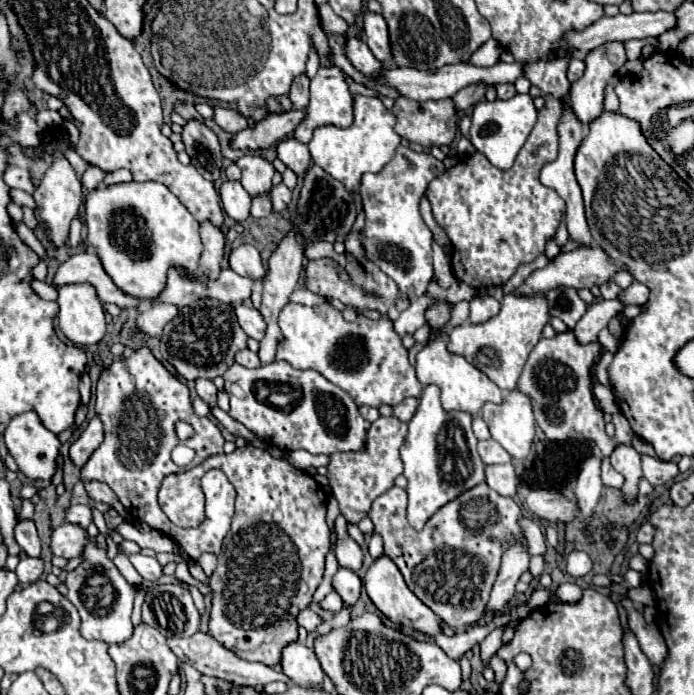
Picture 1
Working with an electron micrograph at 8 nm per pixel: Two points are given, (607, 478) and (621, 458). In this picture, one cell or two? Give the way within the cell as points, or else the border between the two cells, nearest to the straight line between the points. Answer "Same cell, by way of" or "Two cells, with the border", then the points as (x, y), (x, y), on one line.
Two cells, with the border (609, 457), (609, 462), (612, 464), (612, 467), (624, 476), (625, 483), (621, 489)

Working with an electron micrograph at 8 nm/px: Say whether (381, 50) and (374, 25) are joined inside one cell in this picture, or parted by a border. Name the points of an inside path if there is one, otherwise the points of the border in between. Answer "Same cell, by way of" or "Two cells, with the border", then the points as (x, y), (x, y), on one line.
Same cell, by way of (385, 49), (379, 39)

